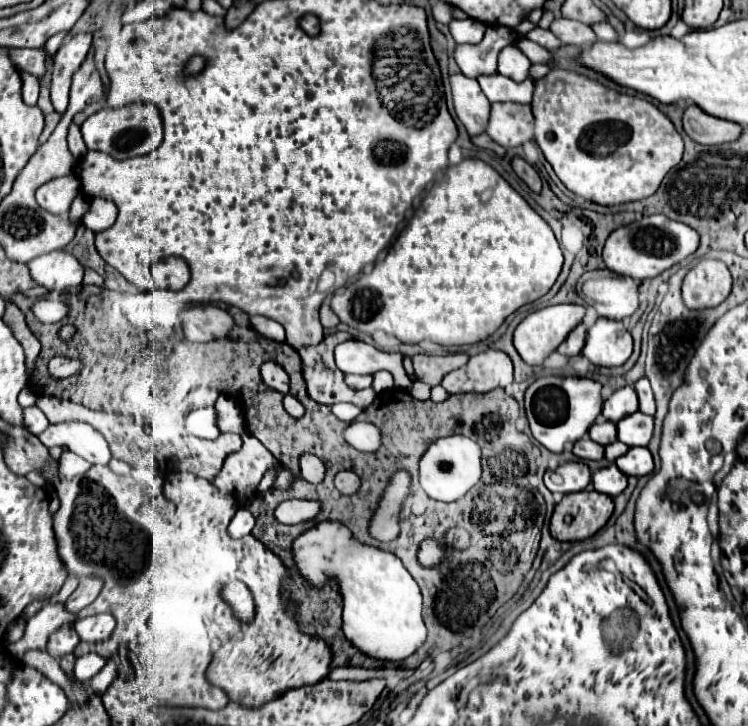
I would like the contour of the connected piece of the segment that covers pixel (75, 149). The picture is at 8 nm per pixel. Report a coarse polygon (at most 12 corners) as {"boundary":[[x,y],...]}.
{"boundary":[[68,126],[68,148],[76,160],[88,150],[80,126]]}

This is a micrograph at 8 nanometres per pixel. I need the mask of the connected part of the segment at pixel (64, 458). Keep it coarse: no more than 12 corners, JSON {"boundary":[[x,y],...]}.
{"boundary":[[68,450],[58,462],[58,478],[84,476],[90,464]]}

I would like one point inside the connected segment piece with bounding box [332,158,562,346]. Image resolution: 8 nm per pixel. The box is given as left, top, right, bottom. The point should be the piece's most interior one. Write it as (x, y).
(463, 265)

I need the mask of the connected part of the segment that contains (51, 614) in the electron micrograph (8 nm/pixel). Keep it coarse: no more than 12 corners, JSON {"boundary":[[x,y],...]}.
{"boundary":[[48,602],[26,620],[20,642],[8,644],[16,660],[30,648],[44,650],[56,626],[74,623],[64,604]]}

